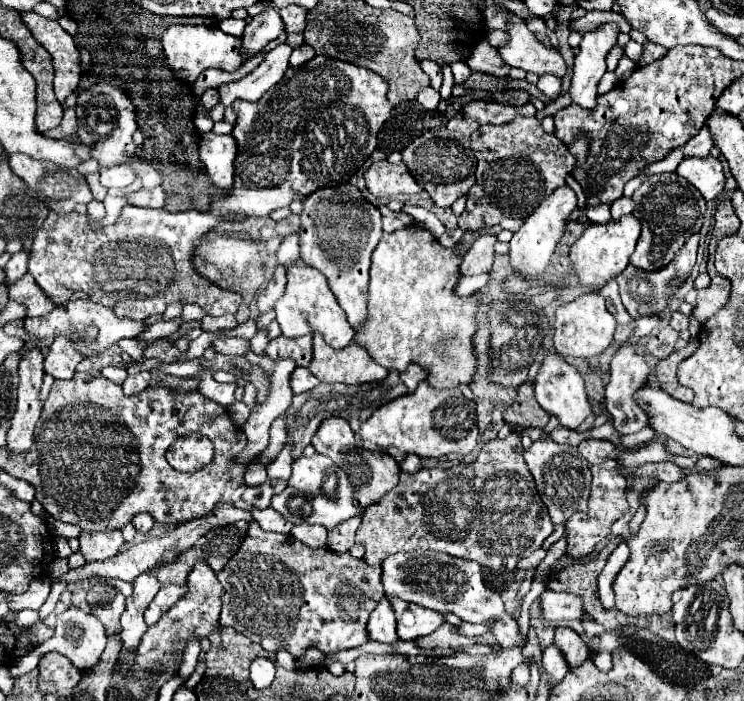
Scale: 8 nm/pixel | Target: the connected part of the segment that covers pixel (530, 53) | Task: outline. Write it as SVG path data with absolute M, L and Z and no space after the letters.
M509 10L509 24L507 24L507 34L509 40L507 44L499 46L499 54L505 64L523 68L525 72L535 72L537 76L541 74L555 74L563 78L567 66L563 56L555 48L545 48L533 32L529 32L525 20L517 16L515 12Z

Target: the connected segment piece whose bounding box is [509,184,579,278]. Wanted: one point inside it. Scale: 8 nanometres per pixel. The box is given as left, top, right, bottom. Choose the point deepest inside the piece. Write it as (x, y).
(530, 249)

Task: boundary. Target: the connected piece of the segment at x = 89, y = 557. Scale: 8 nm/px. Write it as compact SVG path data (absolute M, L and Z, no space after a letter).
M109 530L109 532L81 532L79 536L79 552L85 556L87 562L103 562L107 558L113 558L121 546L125 544L121 530Z

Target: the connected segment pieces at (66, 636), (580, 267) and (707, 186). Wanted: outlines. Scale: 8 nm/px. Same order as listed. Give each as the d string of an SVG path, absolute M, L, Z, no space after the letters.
M69 606L65 612L61 612L61 614L57 616L57 626L55 626L53 638L47 640L47 642L43 642L41 646L37 646L37 648L35 648L33 652L29 652L27 656L21 656L21 658L9 668L9 672L13 674L13 678L19 678L19 676L31 672L31 670L37 666L39 658L41 658L43 654L51 652L51 650L61 652L63 656L67 656L79 670L87 670L87 668L91 668L91 666L99 660L101 652L105 650L105 642L107 642L107 634L105 634L105 626L101 624L101 620L99 620L95 614L81 610L79 606Z
M631 214L623 216L617 222L611 220L607 224L591 224L583 232L583 236L571 246L569 252L569 260L579 282L591 290L601 290L609 280L615 280L619 274L623 274L629 264L629 256L633 254L635 244L639 240L639 232L641 224Z
M709 156L709 158L685 158L681 166L677 166L677 174L689 180L705 200L713 200L723 192L725 174L721 160Z

